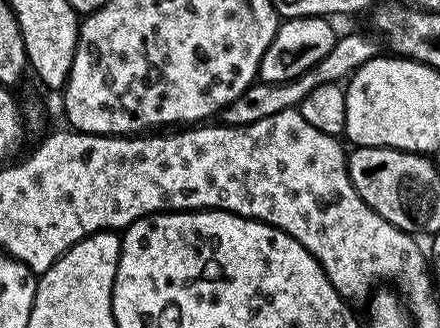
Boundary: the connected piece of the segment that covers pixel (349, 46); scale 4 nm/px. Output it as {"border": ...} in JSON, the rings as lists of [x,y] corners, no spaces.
{"border":[[[358,32],[352,33],[351,36],[339,35],[335,39],[332,50],[328,50],[328,54],[324,54],[324,58],[320,58],[320,62],[316,62],[316,66],[304,70],[304,74],[300,74],[288,82],[250,84],[248,90],[244,90],[244,94],[240,94],[240,98],[236,98],[236,102],[232,102],[220,114],[221,123],[232,128],[248,126],[252,122],[261,122],[264,118],[272,118],[272,114],[280,114],[280,110],[297,109],[298,105],[304,102],[304,98],[308,98],[308,94],[312,94],[312,90],[316,90],[316,86],[345,81],[353,76],[357,68],[364,66],[364,62],[373,60],[375,56],[379,55],[379,52],[380,48],[374,45],[374,40],[370,36],[361,36]]]}

